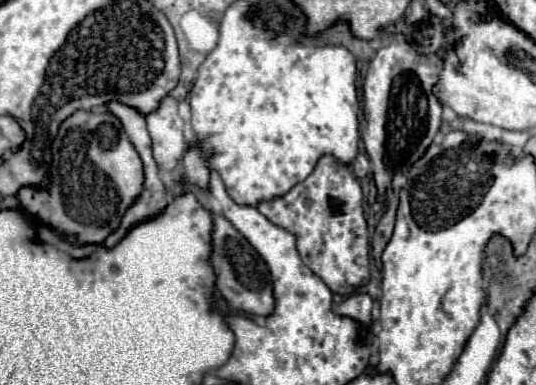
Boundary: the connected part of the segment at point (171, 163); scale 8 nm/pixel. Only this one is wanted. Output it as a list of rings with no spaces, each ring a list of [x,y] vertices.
[[[165,97],[159,109],[147,115],[147,129],[153,141],[153,157],[157,165],[173,171],[185,151],[183,121],[173,97]]]

